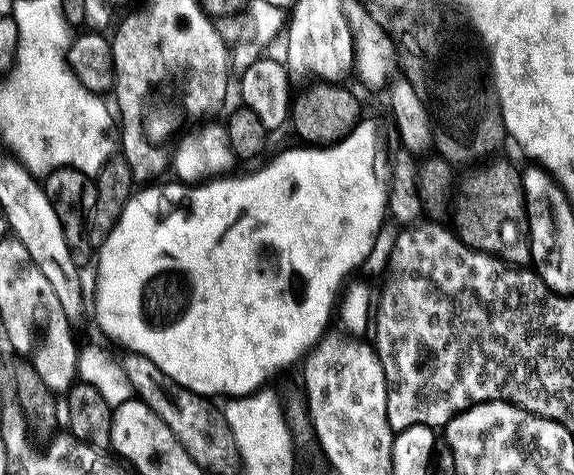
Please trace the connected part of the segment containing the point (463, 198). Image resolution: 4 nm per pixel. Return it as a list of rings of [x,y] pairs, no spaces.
[[[492,158],[476,166],[457,183],[453,195],[454,230],[463,227],[459,240],[472,247],[494,255],[505,263],[527,265],[531,262],[531,241],[527,237],[527,204],[523,202],[523,177],[520,168],[507,159]]]

